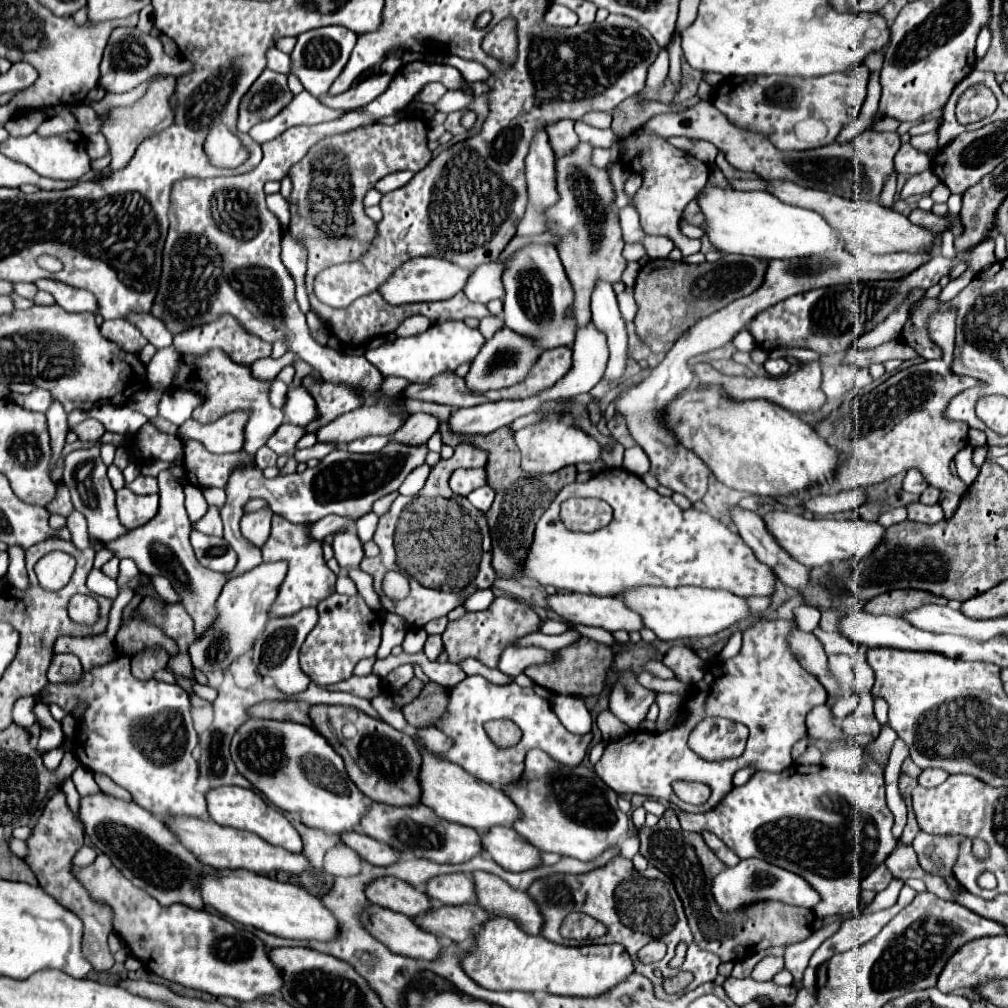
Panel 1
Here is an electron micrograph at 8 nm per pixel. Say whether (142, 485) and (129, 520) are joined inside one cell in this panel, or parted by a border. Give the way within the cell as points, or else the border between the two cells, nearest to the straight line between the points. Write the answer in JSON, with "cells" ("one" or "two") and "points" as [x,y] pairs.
{"cells":"two","points":[[125,486],[136,495],[159,494]]}

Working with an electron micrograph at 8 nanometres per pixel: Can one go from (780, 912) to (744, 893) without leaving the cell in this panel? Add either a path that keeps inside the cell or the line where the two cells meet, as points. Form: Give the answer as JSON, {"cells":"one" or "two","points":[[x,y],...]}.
{"cells":"two","points":[[723,911],[731,912],[731,910],[741,908],[742,905],[765,900],[783,901],[790,905],[807,907],[808,909]]}

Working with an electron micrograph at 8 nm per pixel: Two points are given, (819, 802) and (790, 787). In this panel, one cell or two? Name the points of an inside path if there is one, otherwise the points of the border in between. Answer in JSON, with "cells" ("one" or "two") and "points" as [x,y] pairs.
{"cells":"one","points":[[805,788]]}

